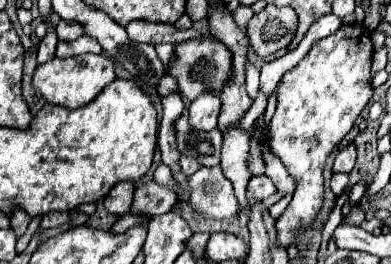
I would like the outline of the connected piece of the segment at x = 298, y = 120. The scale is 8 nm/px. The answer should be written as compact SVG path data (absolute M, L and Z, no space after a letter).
M343 24L335 34L313 42L307 56L295 68L285 72L277 86L277 108L275 108L271 126L269 126L269 132L271 132L269 144L271 144L271 150L281 158L281 162L285 164L289 174L297 180L293 200L287 206L285 214L281 214L281 218L277 220L279 244L283 244L283 246L293 244L301 236L301 232L315 222L315 218L321 210L325 160L331 154L331 150L339 144L339 140L343 140L343 136L353 128L357 116L361 114L361 110L369 104L369 100L373 96L371 62L373 62L373 42L371 42L371 34L369 34L367 26Z

